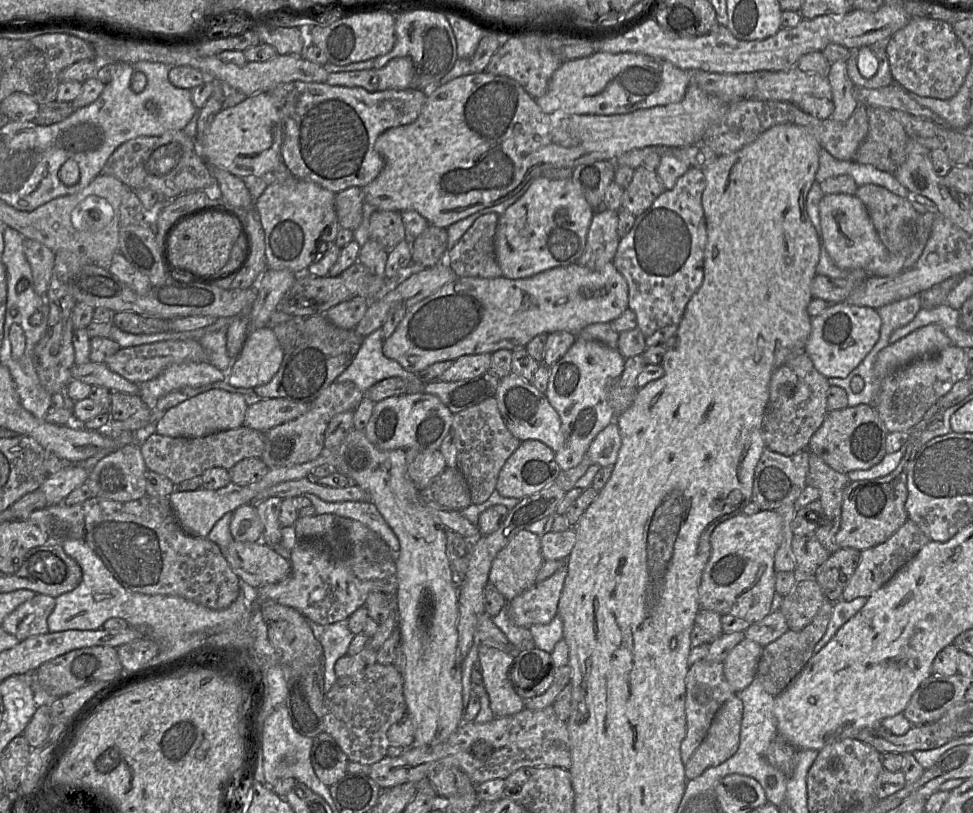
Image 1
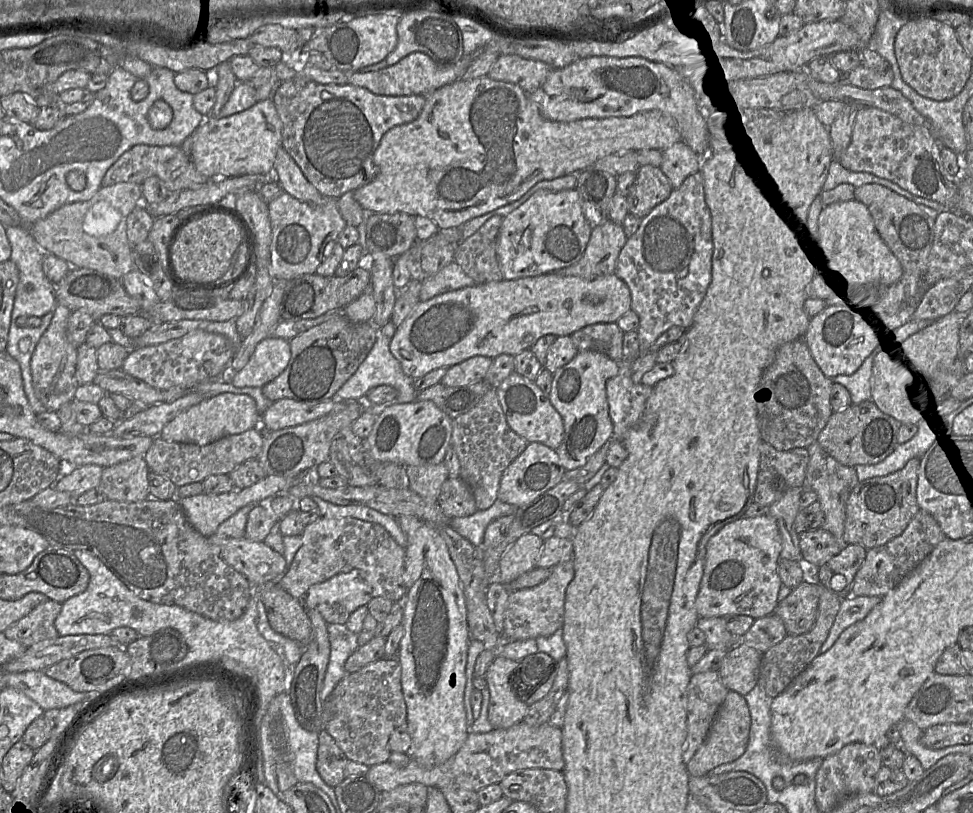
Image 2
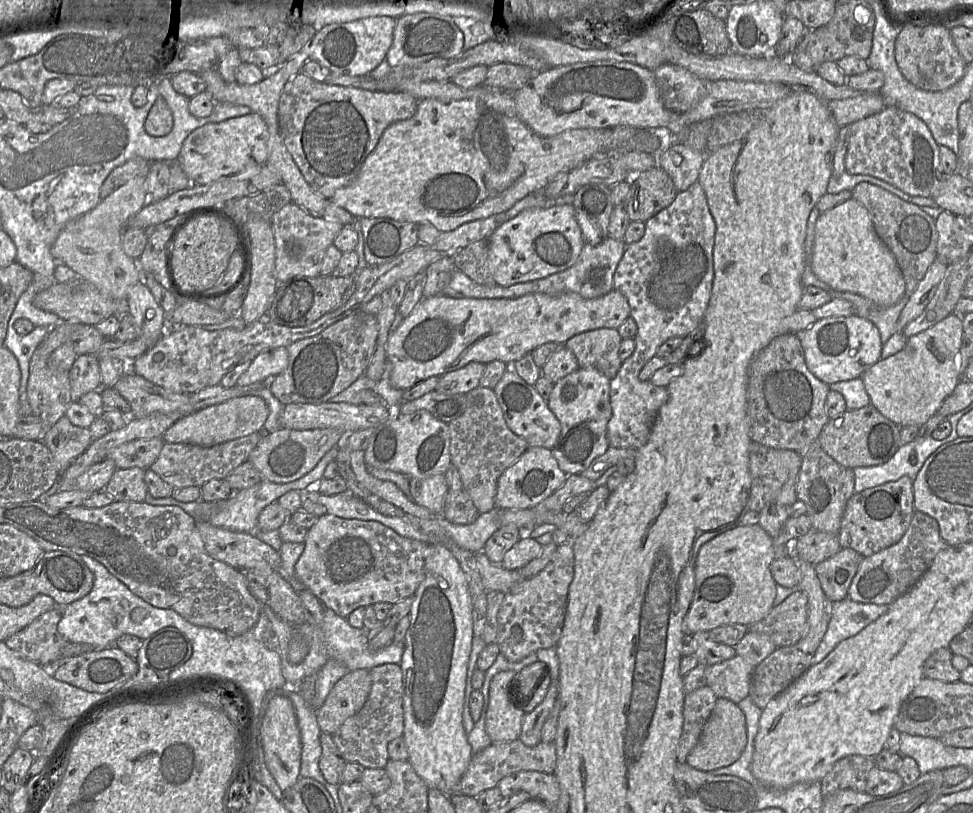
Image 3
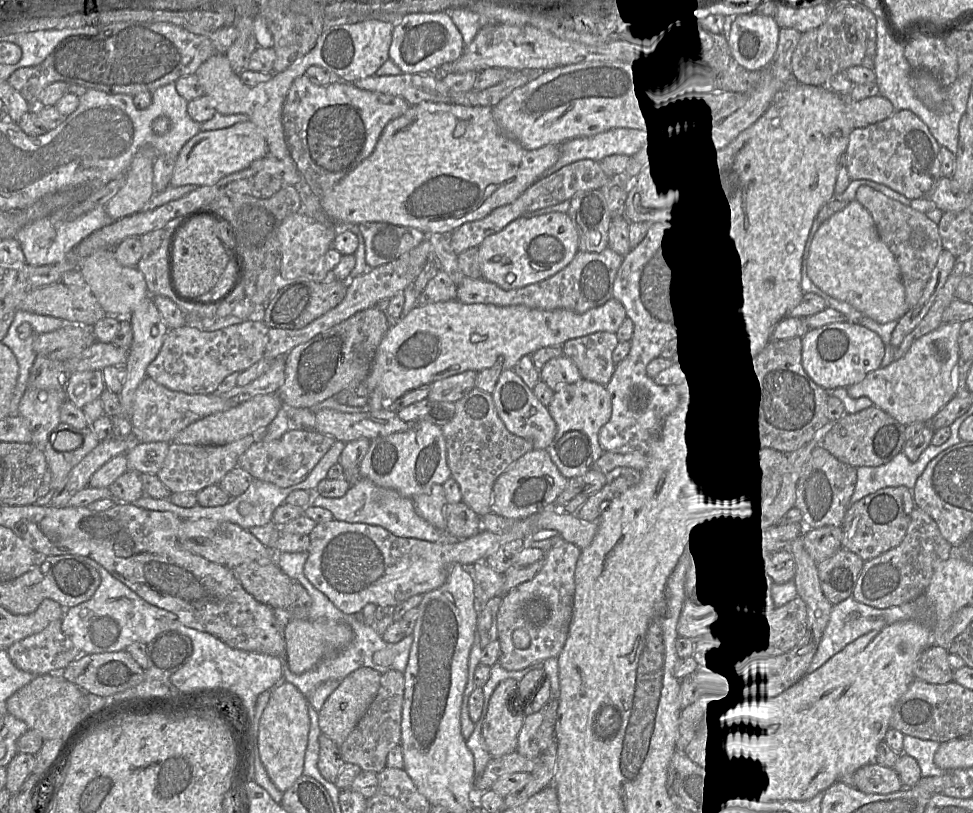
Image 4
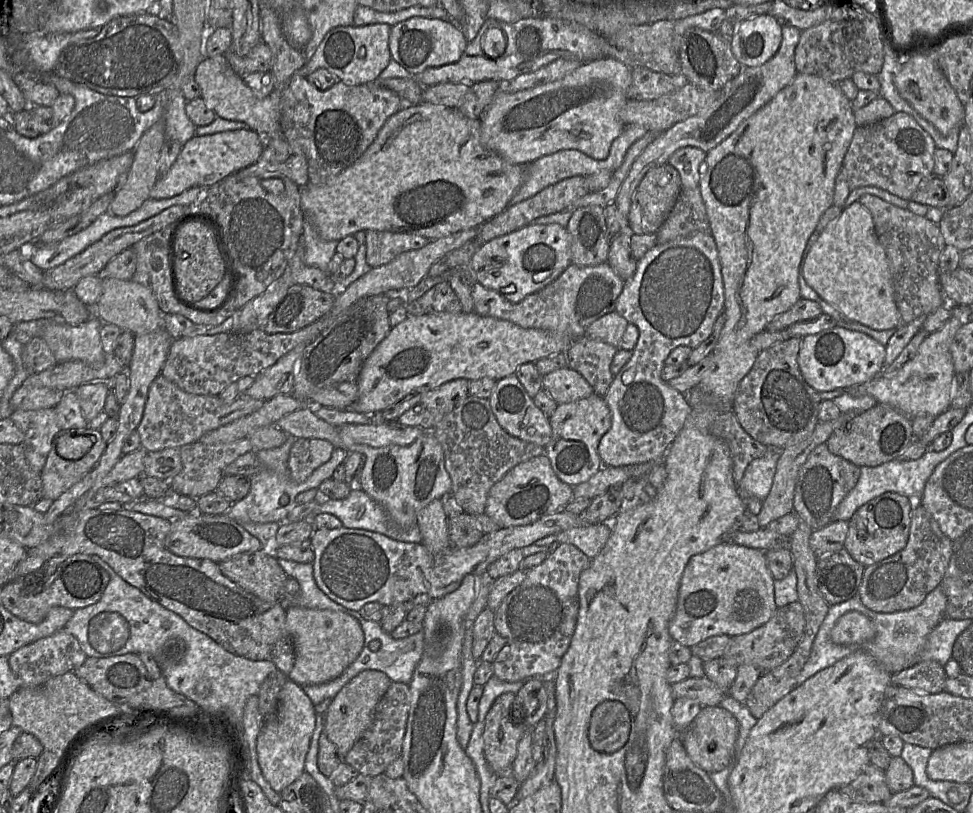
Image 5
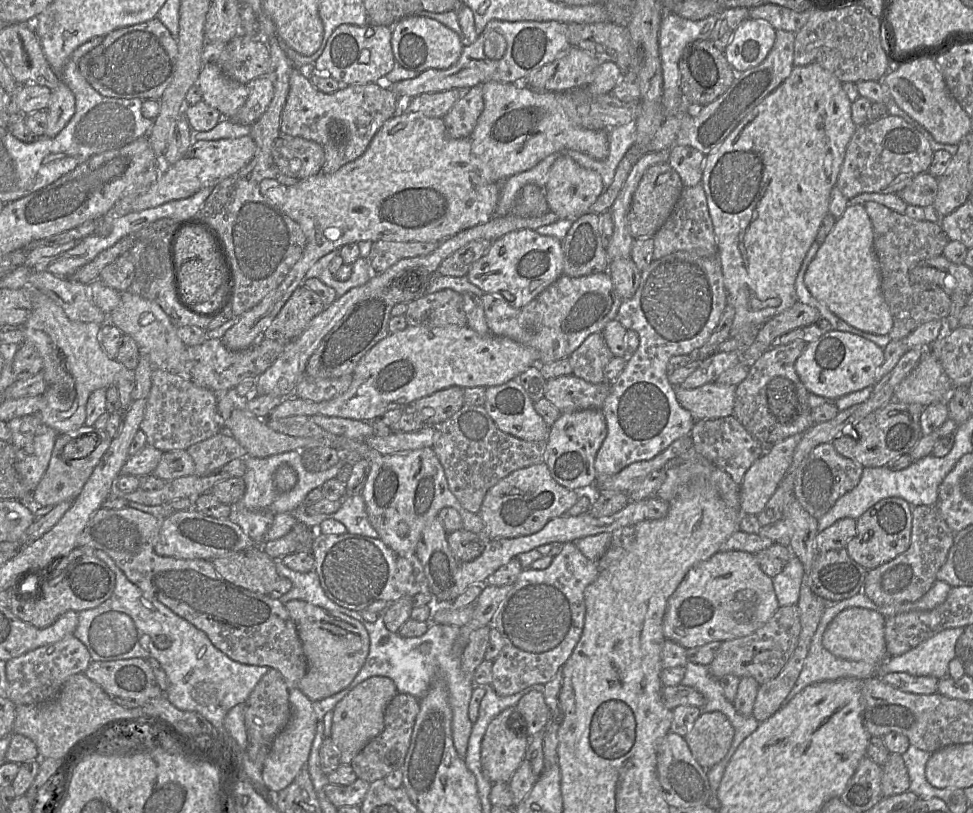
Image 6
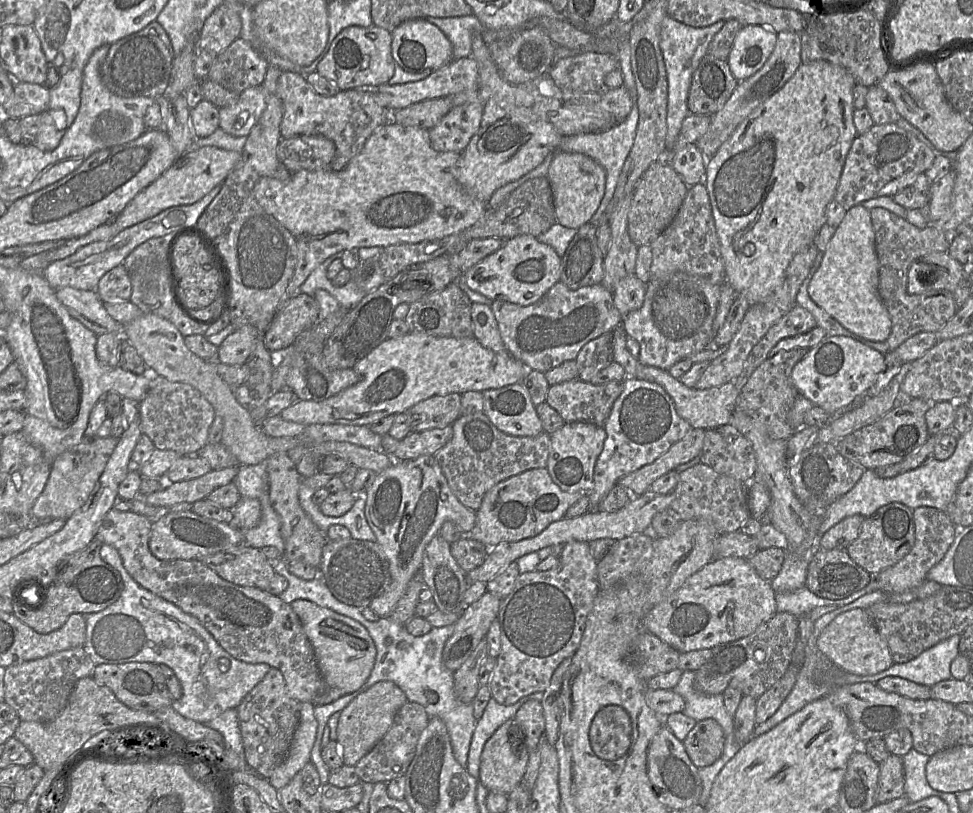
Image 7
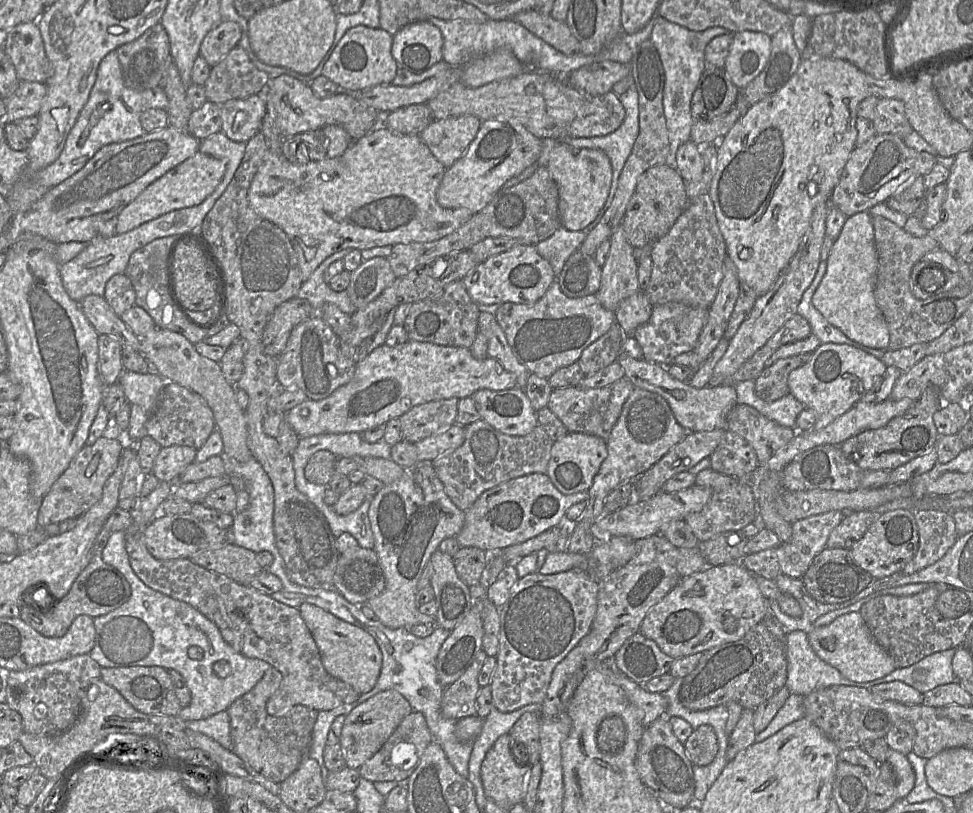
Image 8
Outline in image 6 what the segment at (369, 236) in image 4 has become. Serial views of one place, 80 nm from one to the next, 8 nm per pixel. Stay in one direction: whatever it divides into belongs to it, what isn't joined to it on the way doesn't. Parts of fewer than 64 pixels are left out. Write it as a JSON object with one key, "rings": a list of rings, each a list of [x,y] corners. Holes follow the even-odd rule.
{"rings":[[[379,240],[372,243],[367,262],[374,272],[382,273],[401,259],[428,255],[438,246],[437,242]]]}

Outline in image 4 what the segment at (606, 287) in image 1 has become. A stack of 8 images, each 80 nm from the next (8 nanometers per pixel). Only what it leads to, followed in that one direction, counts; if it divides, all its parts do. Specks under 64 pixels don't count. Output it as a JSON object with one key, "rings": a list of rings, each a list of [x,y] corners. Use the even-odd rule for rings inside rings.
{"rings":[[[614,297],[602,306],[576,313],[567,309],[541,310],[525,305],[463,304],[457,300],[414,307],[406,317],[392,321],[388,332],[376,349],[369,371],[370,387],[378,387],[386,402],[394,401],[422,385],[460,374],[467,370],[479,372],[498,365],[512,369],[525,355],[549,347],[562,346],[566,341],[596,332],[616,333],[626,319],[624,306]]]}

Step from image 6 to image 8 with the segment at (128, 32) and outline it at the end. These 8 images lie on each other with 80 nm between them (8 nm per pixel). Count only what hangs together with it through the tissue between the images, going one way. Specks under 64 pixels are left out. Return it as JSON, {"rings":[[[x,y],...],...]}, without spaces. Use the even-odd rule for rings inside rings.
{"rings":[[[160,23],[116,50],[124,83],[134,90],[162,87],[170,63],[169,37]]]}

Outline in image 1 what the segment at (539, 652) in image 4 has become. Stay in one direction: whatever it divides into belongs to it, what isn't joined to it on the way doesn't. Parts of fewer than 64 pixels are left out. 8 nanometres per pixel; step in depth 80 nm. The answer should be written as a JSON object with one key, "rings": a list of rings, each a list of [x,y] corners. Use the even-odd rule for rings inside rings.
{"rings":[[[563,566],[552,576],[509,600],[507,612],[512,622],[525,628],[551,622],[558,612],[566,576],[567,568]]]}

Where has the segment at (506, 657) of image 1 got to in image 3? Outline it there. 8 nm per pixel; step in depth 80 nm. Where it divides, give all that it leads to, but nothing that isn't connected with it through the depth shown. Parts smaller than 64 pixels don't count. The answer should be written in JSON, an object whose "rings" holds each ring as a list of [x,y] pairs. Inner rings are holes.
{"rings":[[[506,670],[497,673],[491,681],[489,689],[489,705],[485,719],[485,730],[492,743],[511,742],[519,738],[526,713],[524,709],[517,707],[527,706],[527,700],[526,702],[523,702],[513,692],[514,688],[517,689],[516,692],[518,692],[519,689],[517,679],[518,674],[513,670]]]}

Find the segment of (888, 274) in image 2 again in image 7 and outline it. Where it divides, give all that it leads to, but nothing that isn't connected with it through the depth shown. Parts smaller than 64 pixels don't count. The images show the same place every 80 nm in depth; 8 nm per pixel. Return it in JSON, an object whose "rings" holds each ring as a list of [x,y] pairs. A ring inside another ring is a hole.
{"rings":[[[862,204],[853,206],[836,228],[821,265],[809,285],[810,298],[844,328],[867,340],[887,341],[891,319],[878,294],[879,260],[870,211]]]}

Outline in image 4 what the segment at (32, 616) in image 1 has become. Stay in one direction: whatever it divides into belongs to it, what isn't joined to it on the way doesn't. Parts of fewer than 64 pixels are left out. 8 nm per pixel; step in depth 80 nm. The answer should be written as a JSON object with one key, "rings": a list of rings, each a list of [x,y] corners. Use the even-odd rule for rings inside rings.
{"rings":[[[62,620],[52,621],[39,633],[8,648],[15,666],[33,675],[60,673],[82,653],[62,631]]]}

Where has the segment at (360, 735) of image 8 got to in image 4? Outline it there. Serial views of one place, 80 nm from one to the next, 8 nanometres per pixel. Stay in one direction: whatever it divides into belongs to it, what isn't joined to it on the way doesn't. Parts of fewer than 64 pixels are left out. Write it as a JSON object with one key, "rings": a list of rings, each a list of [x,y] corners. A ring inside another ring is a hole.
{"rings":[[[361,667],[341,680],[340,685],[326,699],[318,712],[320,731],[338,746],[342,744],[375,698],[380,678],[381,674],[378,671]]]}

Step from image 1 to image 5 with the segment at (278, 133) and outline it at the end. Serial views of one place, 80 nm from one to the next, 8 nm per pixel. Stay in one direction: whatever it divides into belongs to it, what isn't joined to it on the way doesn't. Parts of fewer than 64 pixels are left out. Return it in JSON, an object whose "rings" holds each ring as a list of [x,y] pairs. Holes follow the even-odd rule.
{"rings":[[[244,128],[206,136],[194,136],[183,145],[168,173],[157,180],[150,199],[166,199],[193,187],[209,188],[254,164],[262,155],[265,141],[253,130]]]}

